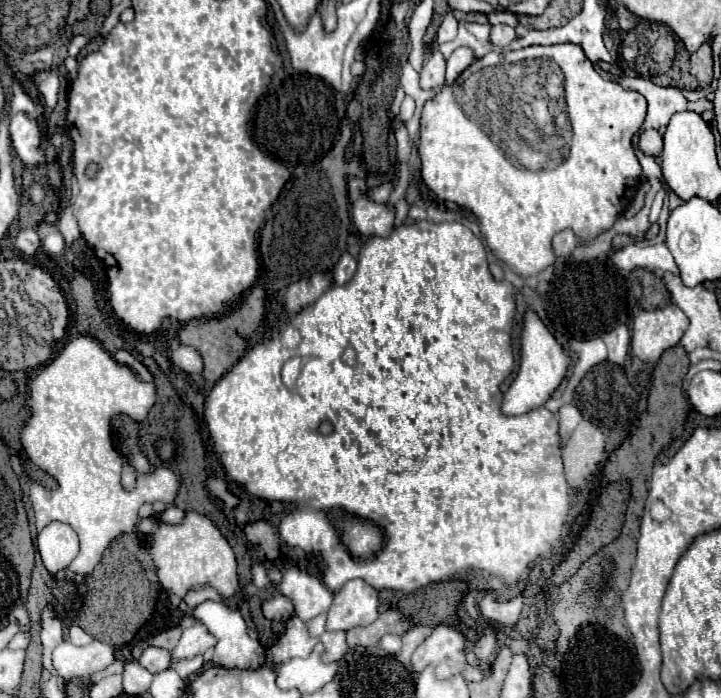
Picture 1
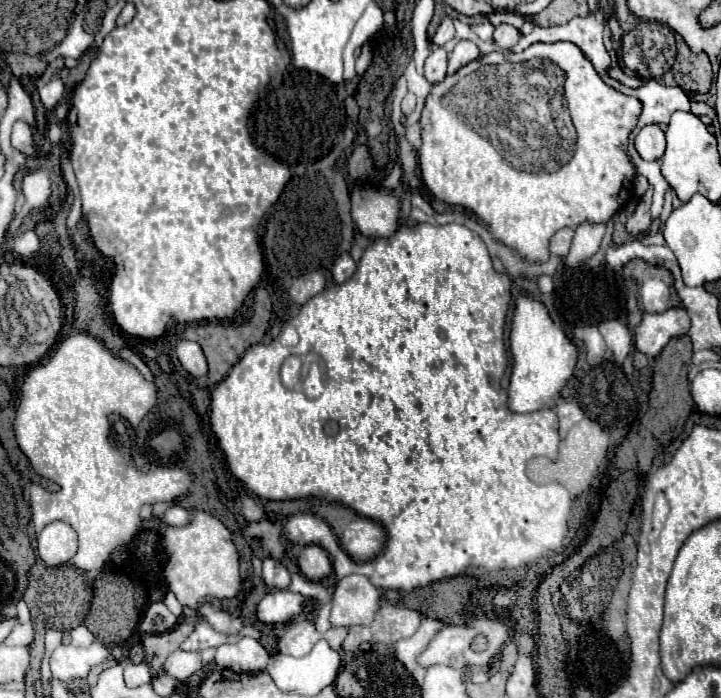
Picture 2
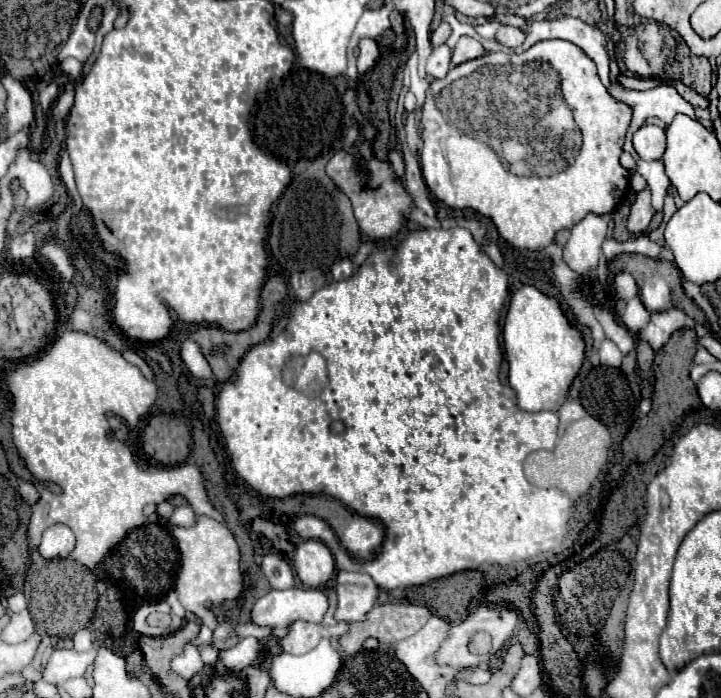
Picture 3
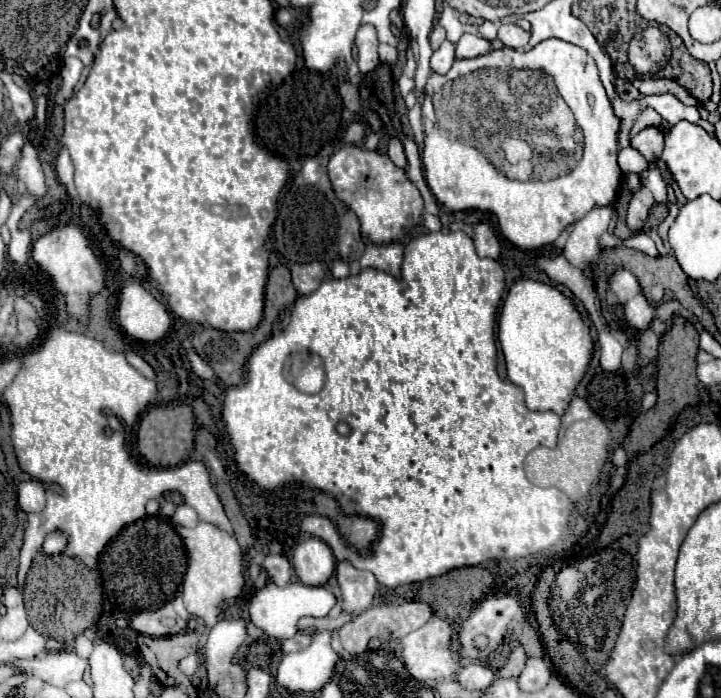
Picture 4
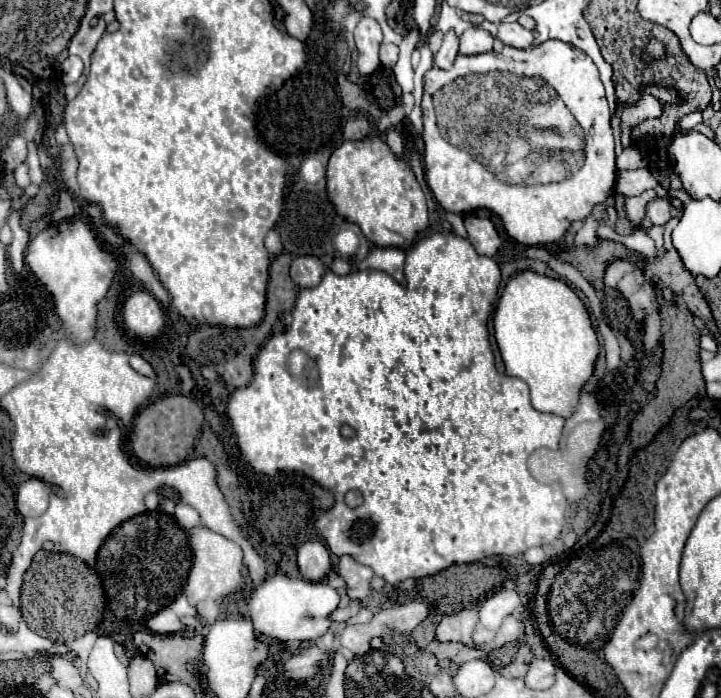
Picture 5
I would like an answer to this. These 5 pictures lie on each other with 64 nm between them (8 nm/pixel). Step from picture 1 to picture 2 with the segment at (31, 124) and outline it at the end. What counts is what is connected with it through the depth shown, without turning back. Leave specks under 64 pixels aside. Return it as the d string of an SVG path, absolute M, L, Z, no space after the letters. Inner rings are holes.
M18 120L12 126L12 146L22 152L24 156L36 156L36 148L34 148L34 136L32 136L32 126Z

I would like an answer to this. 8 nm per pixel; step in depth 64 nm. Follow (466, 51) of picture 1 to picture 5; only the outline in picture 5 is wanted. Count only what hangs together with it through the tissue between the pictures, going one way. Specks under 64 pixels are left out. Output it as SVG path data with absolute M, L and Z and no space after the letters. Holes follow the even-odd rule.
M472 26L460 36L460 54L474 56L474 54L492 52L492 44L494 44L494 38L486 30Z

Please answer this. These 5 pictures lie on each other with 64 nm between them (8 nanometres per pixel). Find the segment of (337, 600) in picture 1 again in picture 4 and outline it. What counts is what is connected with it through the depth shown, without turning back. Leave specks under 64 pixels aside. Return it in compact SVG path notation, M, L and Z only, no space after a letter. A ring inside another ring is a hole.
M344 562L336 568L336 580L342 590L342 612L348 616L360 616L372 606L378 582L372 572L358 570L352 564Z

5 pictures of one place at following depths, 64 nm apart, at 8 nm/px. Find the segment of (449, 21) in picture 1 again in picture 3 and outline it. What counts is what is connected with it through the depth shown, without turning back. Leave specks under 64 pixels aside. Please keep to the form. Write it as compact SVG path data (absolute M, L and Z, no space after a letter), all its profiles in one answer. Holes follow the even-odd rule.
M442 22L434 32L432 32L432 46L436 48L436 46L440 46L440 44L444 44L446 40L448 40L448 36L452 34L452 28L450 28L450 24L448 22Z

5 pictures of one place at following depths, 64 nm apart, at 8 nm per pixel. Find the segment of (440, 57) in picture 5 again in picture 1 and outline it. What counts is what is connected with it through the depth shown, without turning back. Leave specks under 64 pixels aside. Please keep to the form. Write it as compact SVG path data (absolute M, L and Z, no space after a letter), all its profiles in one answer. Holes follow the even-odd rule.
M436 52L428 64L420 72L420 88L422 90L438 90L444 86L444 72L446 72L446 60Z

